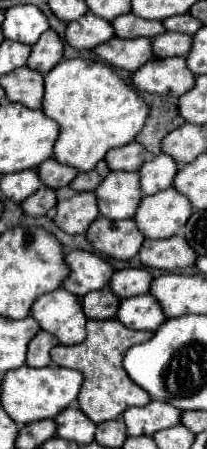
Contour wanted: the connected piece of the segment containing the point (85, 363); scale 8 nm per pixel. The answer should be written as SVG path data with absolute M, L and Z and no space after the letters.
M117 318L89 320L85 342L77 344L77 346L61 346L59 344L51 350L51 360L57 366L67 366L67 368L73 368L73 370L79 370L85 374L85 382L83 382L77 402L79 402L79 408L95 424L101 424L105 420L115 420L131 406L149 404L149 400L151 400L149 394L141 386L135 386L133 380L127 378L127 372L123 368L123 356L133 344L147 342L151 336L153 336L151 332L125 328L125 324L121 324Z

